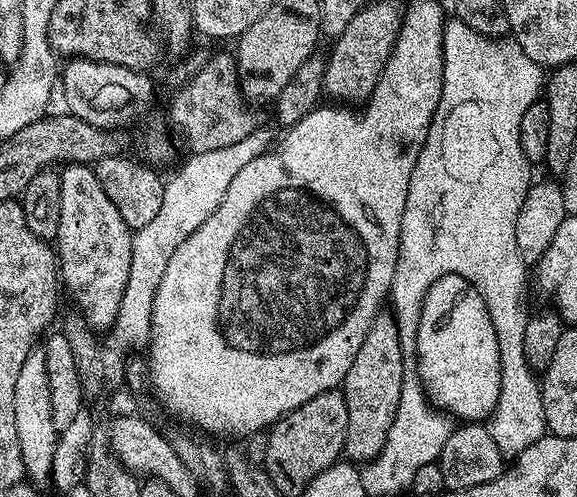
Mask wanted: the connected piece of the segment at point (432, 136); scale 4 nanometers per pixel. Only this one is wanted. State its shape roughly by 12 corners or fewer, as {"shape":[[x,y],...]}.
{"shape":[[444,25],[443,87],[411,170],[389,313],[456,274],[489,308],[504,459],[548,433],[525,360],[533,183],[521,116],[544,67]]}

